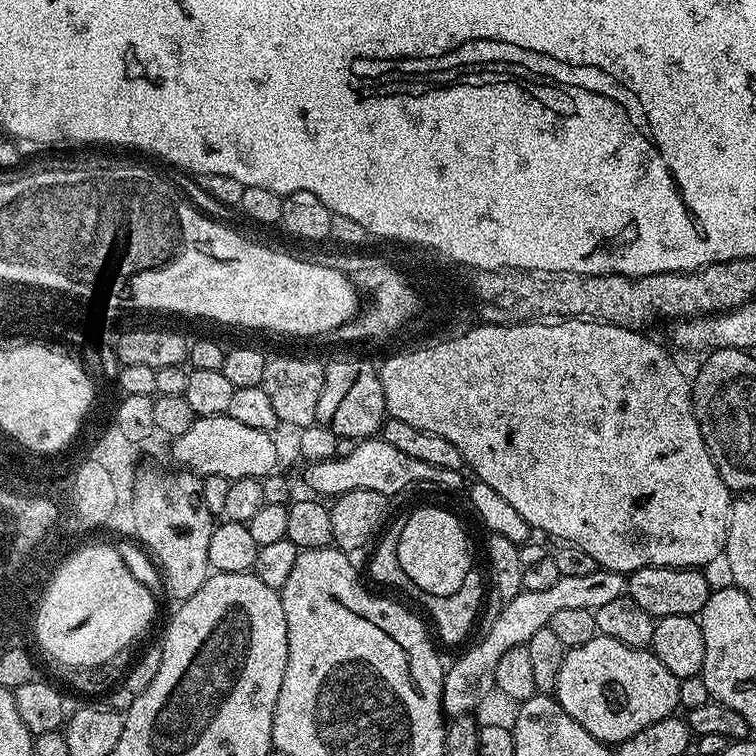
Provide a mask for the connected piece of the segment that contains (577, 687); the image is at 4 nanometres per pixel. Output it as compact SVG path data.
M597 634L580 648L565 651L554 698L595 740L615 746L680 708L680 681L648 648L631 648Z

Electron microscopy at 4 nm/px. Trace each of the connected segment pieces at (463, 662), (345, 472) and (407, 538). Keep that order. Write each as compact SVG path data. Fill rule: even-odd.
M598 566L590 574L566 574L546 590L523 591L503 601L499 605L500 613L493 618L488 633L473 648L465 647L465 652L452 665L447 665L441 698L445 717L455 718L475 713L475 708L488 695L493 695L496 686L494 670L498 670L498 658L502 658L506 650L527 646L534 633L548 627L554 614L559 614L561 610L590 610L595 613L598 606L606 606L612 599L625 595L625 592L625 573Z
M369 438L356 442L353 450L346 457L318 460L309 463L307 467L304 480L320 498L335 498L355 488L378 490L378 494L392 498L395 497L395 492L404 492L411 484L437 484L440 488L465 487L463 471L418 462L418 458L410 458L410 454L402 454L402 450L390 446L390 442L386 442L383 438Z
M424 506L405 528L400 557L409 576L432 592L452 592L460 584L466 567L474 564L472 548L468 545L468 532L463 522L454 513L431 506Z

